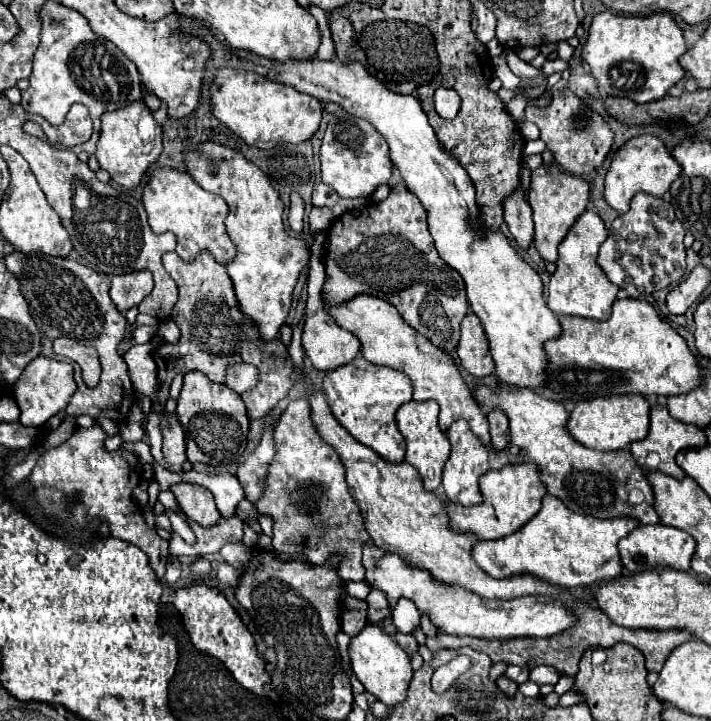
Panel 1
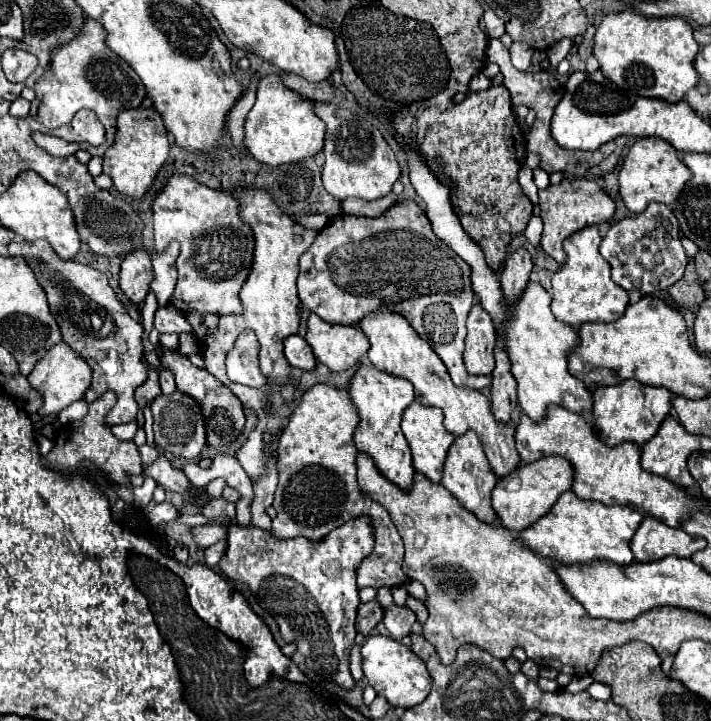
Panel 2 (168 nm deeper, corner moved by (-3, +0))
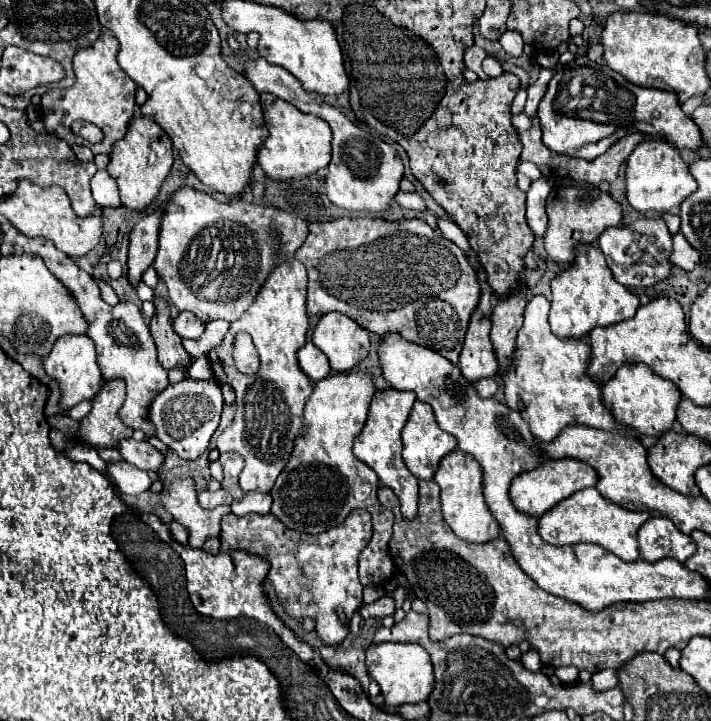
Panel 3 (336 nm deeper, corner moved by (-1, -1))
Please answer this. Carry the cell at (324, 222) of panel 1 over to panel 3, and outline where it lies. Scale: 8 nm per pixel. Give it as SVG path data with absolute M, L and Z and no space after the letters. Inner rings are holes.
M296 258L280 260L268 274L262 290L258 290L252 306L230 324L224 342L220 342L208 356L214 378L238 388L244 398L236 398L236 418L218 436L218 450L238 452L246 466L240 474L240 488L244 492L270 492L278 474L286 466L294 438L302 428L302 410L312 394L310 378L300 370L296 352L306 344L308 314L306 314L306 268ZM236 332L248 332L256 340L260 354L260 370L252 376L236 370L230 360L230 346ZM260 378L262 382L254 382Z

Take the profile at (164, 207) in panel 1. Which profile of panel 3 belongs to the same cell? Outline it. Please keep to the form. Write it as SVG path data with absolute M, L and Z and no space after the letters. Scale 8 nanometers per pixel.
M182 186L166 202L162 224L160 224L158 254L152 266L158 278L168 286L170 300L176 304L180 312L188 310L196 314L196 318L202 320L204 324L210 320L234 322L250 308L270 268L274 266L274 262L278 262L276 246L280 242L276 242L274 236L278 234L282 238L282 244L286 244L286 254L290 256L306 240L308 226L310 226L308 220L302 220L276 206L262 206L262 204L246 202L240 198L230 200L230 202L218 202L206 192Z

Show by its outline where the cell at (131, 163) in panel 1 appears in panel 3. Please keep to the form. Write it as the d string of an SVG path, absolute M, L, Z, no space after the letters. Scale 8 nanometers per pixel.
M138 116L128 124L128 130L122 140L112 146L108 174L118 182L122 206L130 210L144 210L158 194L166 174L172 166L172 142L168 134L146 116Z

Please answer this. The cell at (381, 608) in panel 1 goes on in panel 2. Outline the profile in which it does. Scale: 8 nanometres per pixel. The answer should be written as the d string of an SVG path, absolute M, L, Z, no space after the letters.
M378 589L378 597L376 597L382 605L384 605L384 625L390 631L390 635L394 639L402 639L410 633L412 623L416 621L414 611L400 607L394 603L390 589Z

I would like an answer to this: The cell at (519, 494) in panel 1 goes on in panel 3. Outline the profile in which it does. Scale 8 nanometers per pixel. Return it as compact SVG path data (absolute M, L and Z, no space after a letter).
M562 458L562 460L544 460L540 462L534 470L522 472L518 474L512 484L510 484L510 500L514 504L516 510L520 510L526 516L532 518L540 518L544 512L548 512L552 506L556 506L560 500L568 498L570 494L574 494L576 490L594 486L598 480L596 470L580 460L572 460L572 458Z

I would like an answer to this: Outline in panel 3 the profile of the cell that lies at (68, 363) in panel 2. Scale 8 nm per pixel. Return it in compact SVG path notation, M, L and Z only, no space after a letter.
M80 334L80 336L64 336L58 338L58 342L54 344L52 352L42 360L44 372L58 382L60 386L60 408L72 408L76 404L80 404L82 400L90 400L102 386L102 374L100 368L96 364L96 350L94 350L94 342L90 342L88 336Z

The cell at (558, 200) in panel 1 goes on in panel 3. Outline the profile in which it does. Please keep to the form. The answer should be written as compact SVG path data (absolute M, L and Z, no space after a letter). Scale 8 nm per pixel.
M572 186L554 188L546 200L548 230L544 234L544 248L554 262L570 264L574 260L574 246L578 242L596 242L598 236L610 228L622 224L622 206L606 192L602 194L584 194Z

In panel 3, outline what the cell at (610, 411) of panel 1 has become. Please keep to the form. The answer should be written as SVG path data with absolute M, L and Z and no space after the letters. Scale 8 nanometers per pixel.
M626 364L610 382L602 386L602 404L612 412L614 420L652 438L658 438L662 432L670 430L676 420L678 400L680 390L670 380L654 376L646 364Z

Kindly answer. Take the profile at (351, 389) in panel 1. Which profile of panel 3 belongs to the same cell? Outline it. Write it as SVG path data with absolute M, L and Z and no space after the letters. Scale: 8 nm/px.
M396 388L376 390L374 398L370 402L368 420L366 420L362 432L354 440L354 454L358 456L358 460L368 464L378 474L378 478L384 486L394 490L394 494L400 500L402 514L406 518L414 518L416 510L418 510L418 478L406 468L406 464L402 460L400 430L406 424L414 402L416 402L416 394L410 390L404 390L404 392L396 390Z

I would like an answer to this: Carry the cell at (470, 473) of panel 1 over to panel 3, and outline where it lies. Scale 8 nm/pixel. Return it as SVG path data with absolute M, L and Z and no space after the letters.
M454 450L446 454L440 460L440 468L434 474L434 480L440 486L440 502L442 502L442 514L448 526L466 542L488 542L498 538L500 526L496 518L490 514L490 508L484 500L482 492L482 468L480 464L470 456L464 454L462 450Z

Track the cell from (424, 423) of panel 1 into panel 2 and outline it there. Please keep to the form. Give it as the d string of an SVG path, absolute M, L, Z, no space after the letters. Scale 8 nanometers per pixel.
M414 401L402 417L402 433L410 445L412 451L412 463L418 473L428 477L434 483L440 483L442 479L442 465L448 453L448 447L454 443L454 435L448 433L442 425L442 411L438 407L428 407L418 401Z

